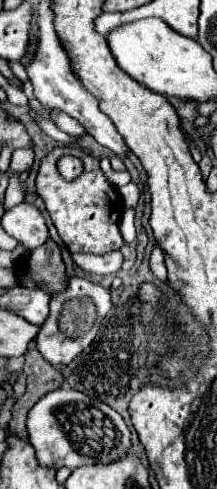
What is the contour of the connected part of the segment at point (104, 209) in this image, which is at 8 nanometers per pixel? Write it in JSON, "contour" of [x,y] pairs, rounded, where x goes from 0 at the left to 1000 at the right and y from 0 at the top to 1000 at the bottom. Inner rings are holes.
{"contour":[[[323,297],[240,305],[184,337],[184,350],[166,362],[166,387],[240,444],[240,456],[267,468],[267,481],[286,485],[286,493],[323,517],[479,521],[479,517],[544,511],[576,501],[562,476],[553,476],[553,444],[571,431],[562,407],[535,395],[544,387],[488,370],[452,325],[433,325],[415,313],[387,313],[378,305],[323,301]],[[295,317],[341,317],[387,337],[378,358],[350,362],[341,370],[304,370],[267,354],[258,333]]]}

